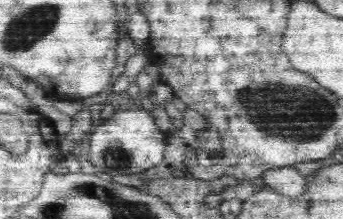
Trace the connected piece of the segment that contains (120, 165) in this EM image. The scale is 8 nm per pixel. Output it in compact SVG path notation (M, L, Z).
M145 109L116 110L110 119L99 121L91 133L88 146L89 160L97 171L107 172L116 178L140 170L145 171L163 162L165 135Z

